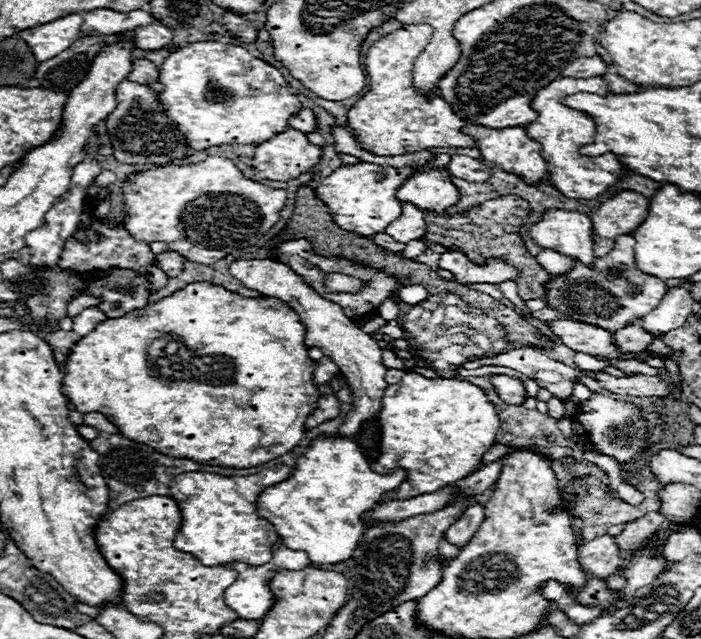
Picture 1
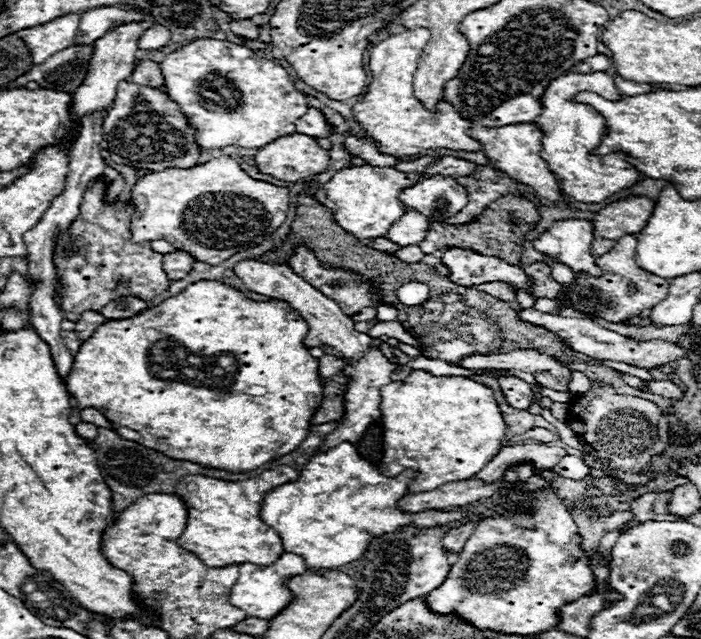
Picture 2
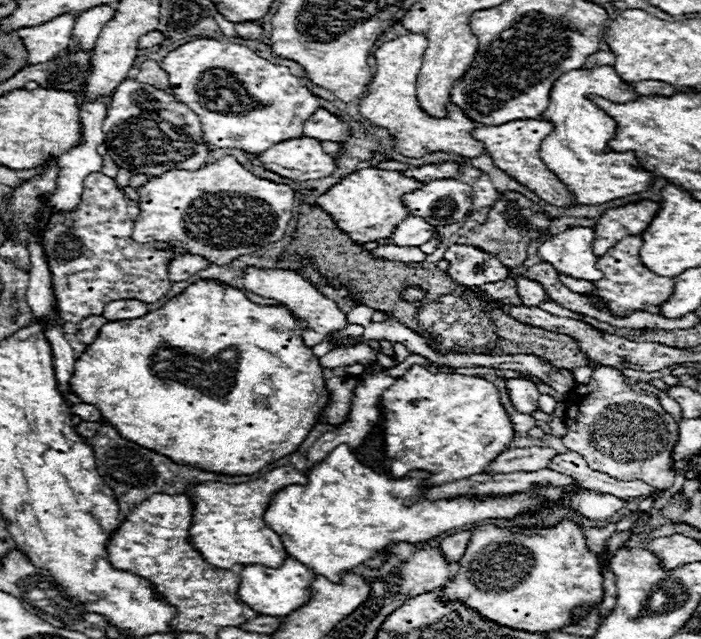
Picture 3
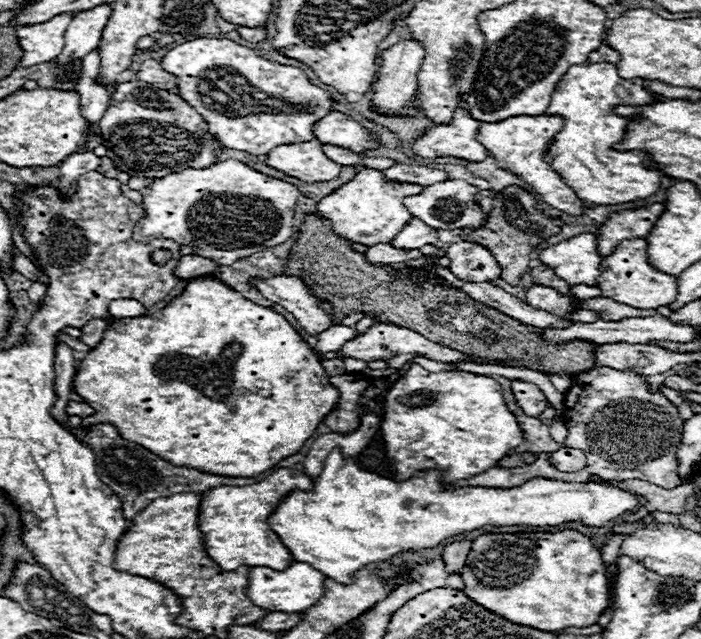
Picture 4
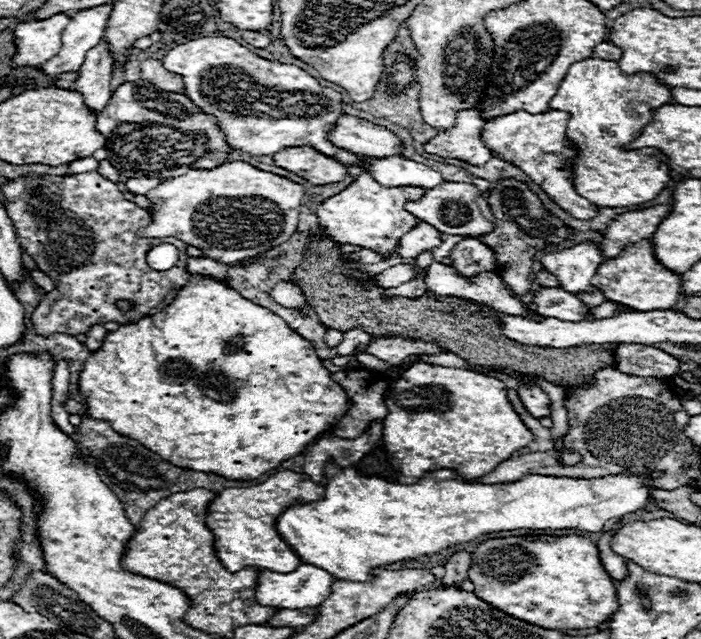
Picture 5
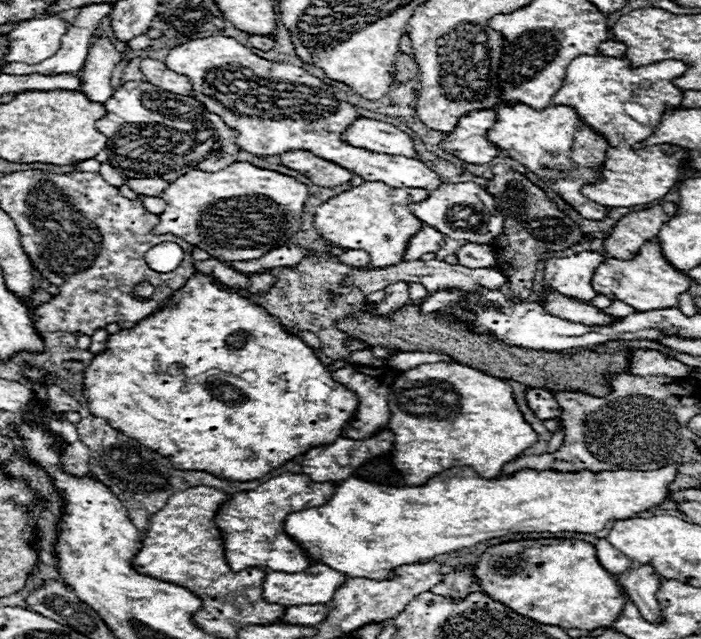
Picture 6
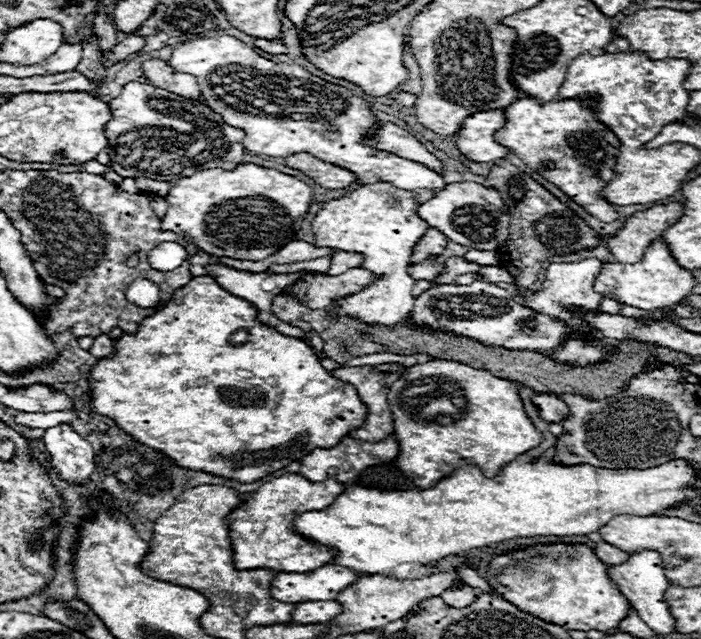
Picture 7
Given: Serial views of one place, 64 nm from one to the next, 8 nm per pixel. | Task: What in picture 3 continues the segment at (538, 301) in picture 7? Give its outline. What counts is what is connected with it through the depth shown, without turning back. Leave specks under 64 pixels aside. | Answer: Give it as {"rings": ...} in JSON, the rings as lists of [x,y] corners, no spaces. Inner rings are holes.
{"rings":[[[574,226],[548,238],[538,246],[538,256],[552,264],[558,272],[564,272],[580,280],[600,280],[602,272],[596,268],[596,256],[592,254],[594,230],[586,226]]]}

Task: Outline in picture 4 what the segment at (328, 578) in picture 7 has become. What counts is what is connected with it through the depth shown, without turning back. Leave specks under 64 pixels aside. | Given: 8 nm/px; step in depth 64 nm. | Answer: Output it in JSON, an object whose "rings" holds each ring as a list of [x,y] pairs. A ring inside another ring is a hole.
{"rings":[[[292,562],[286,570],[254,566],[248,570],[246,596],[252,600],[252,604],[258,604],[268,612],[302,612],[322,596],[324,578],[326,576],[322,576],[316,568],[310,568],[310,564],[302,562]]]}

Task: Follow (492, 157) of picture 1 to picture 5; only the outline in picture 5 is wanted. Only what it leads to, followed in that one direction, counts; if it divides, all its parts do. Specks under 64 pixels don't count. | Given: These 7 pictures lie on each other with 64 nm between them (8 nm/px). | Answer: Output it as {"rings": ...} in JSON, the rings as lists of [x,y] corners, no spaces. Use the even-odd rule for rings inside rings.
{"rings":[[[548,110],[544,114],[514,112],[510,116],[500,116],[500,118],[486,122],[480,136],[482,136],[482,142],[498,158],[518,166],[562,210],[566,210],[574,218],[590,220],[596,216],[598,206],[594,206],[588,200],[584,200],[582,196],[578,196],[572,186],[572,170],[568,168],[568,160],[574,156],[574,150],[568,148],[568,142],[566,142],[568,120],[570,120],[570,116],[566,112],[554,112],[554,110]]]}

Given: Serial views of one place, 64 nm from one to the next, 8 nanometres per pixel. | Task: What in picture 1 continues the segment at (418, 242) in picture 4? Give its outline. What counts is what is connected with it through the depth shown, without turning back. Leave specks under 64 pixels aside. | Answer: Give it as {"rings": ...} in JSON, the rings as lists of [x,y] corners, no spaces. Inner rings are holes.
{"rings":[[[402,204],[402,216],[394,220],[394,224],[388,224],[384,230],[388,236],[392,236],[396,242],[408,244],[410,240],[416,240],[424,236],[426,232],[426,222],[424,222],[424,212],[414,206],[414,204]]]}

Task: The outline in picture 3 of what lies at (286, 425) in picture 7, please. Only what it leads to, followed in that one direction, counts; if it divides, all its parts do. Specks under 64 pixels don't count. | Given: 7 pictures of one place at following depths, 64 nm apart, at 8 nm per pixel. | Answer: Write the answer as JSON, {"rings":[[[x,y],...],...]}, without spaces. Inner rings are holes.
{"rings":[[[198,280],[190,284],[182,294],[168,300],[162,308],[152,310],[140,318],[132,320],[116,320],[108,322],[100,328],[96,340],[86,346],[82,356],[76,360],[74,374],[70,378],[70,392],[74,392],[80,402],[92,404],[100,410],[102,420],[100,422],[82,421],[75,427],[76,432],[83,438],[91,438],[97,434],[98,428],[103,422],[112,424],[118,428],[120,436],[126,436],[126,440],[134,440],[136,444],[142,444],[144,448],[154,448],[156,452],[162,452],[162,456],[170,456],[170,460],[178,460],[180,464],[198,464],[200,468],[206,468],[208,472],[222,472],[222,474],[256,474],[266,464],[280,460],[304,442],[304,438],[310,434],[312,426],[316,424],[316,418],[328,404],[328,392],[324,384],[324,372],[320,368],[318,358],[312,354],[308,346],[302,342],[306,322],[298,320],[286,306],[260,306],[250,302],[244,292],[230,288],[228,284],[216,282],[216,280]]]}

